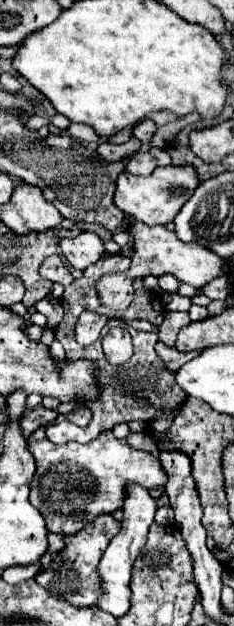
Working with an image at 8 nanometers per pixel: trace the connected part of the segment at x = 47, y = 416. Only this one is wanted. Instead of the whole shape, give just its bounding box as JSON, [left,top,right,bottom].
[21,407,59,439]

